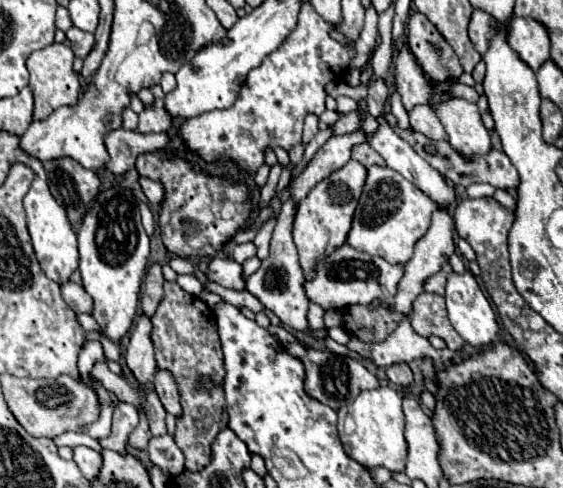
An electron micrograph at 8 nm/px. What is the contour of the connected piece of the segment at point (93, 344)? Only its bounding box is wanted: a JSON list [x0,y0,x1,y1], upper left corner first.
[78,340,106,384]

